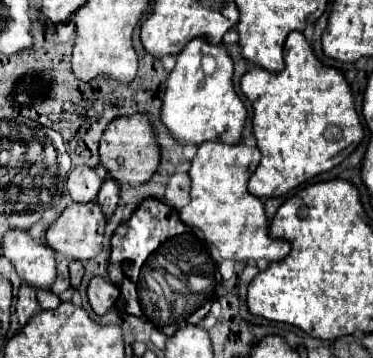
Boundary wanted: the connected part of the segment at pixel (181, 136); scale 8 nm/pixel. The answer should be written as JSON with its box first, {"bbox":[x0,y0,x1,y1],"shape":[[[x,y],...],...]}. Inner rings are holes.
{"bbox":[160,39,246,145],"shape":[[[194,39],[182,49],[182,53],[178,53],[176,67],[172,69],[164,85],[164,99],[160,109],[160,121],[166,125],[178,145],[202,145],[206,141],[218,141],[228,145],[240,143],[240,133],[246,123],[246,107],[234,91],[232,71],[232,59],[228,57],[226,47],[222,45],[210,45],[202,39]]]}

